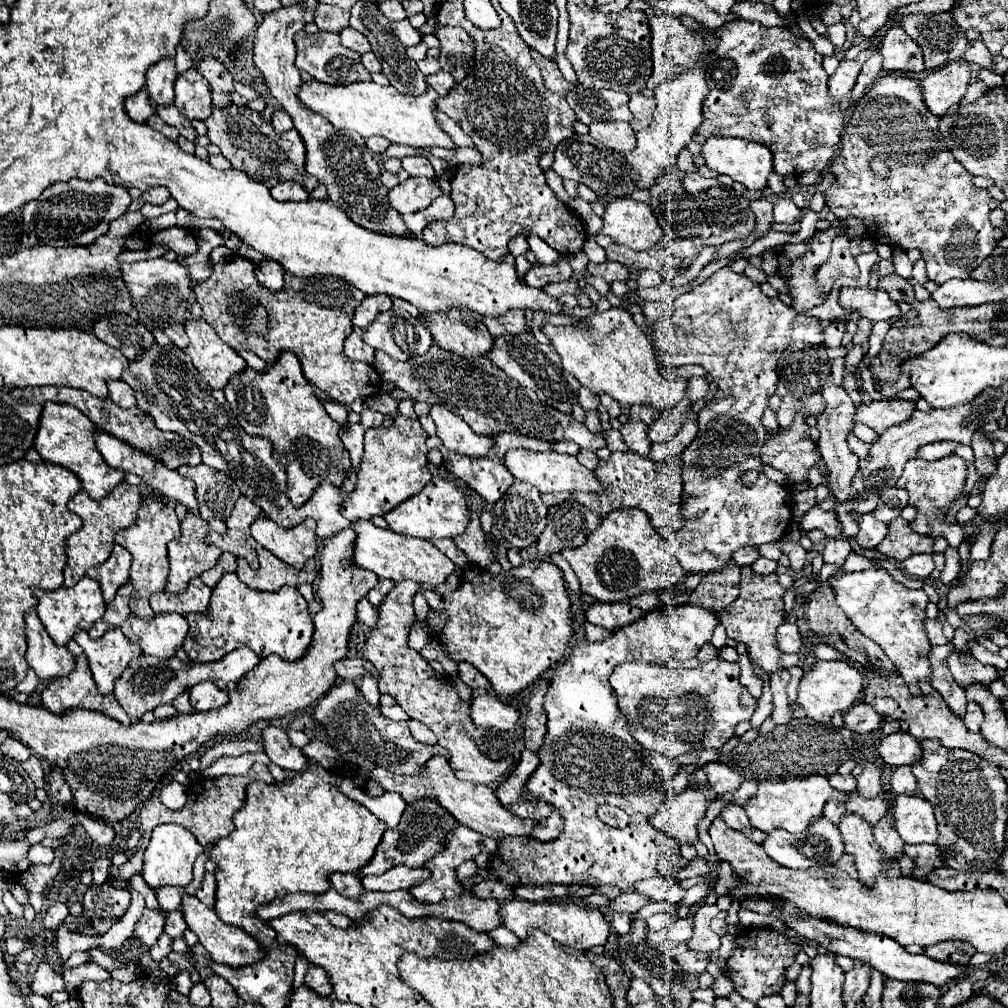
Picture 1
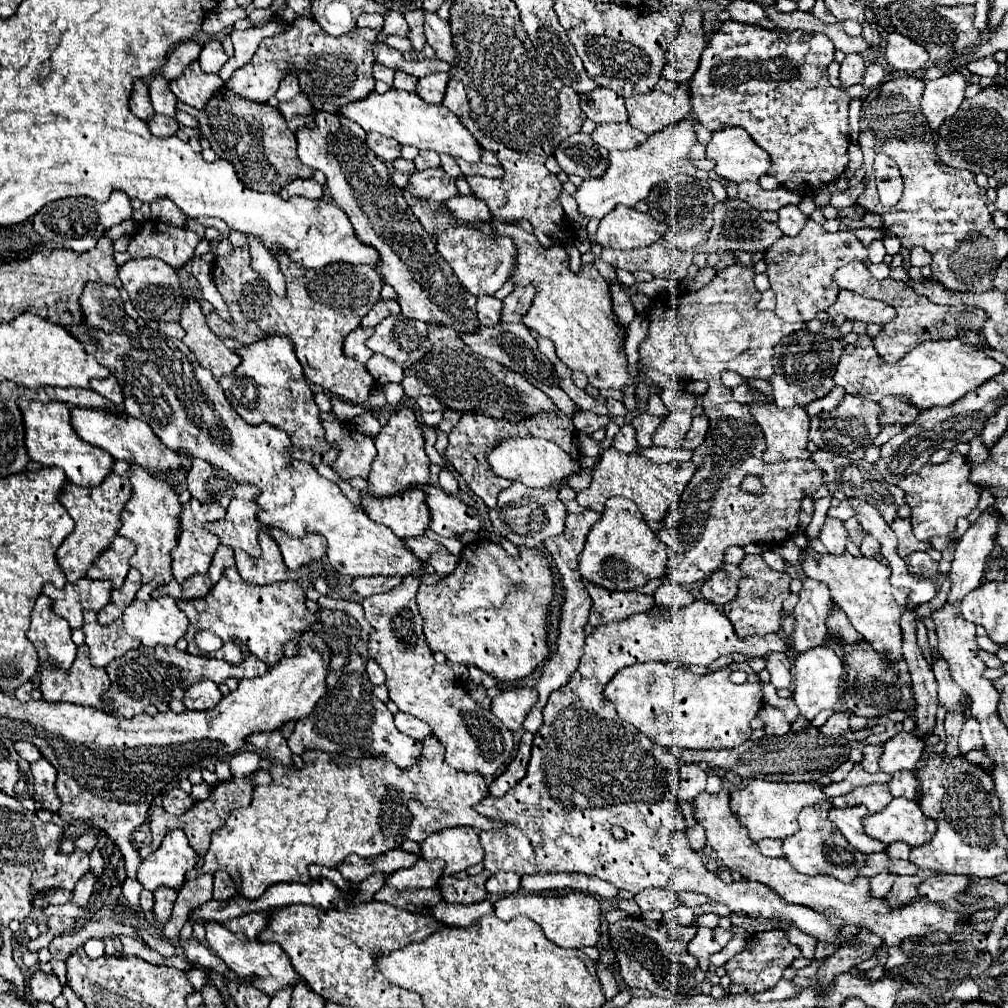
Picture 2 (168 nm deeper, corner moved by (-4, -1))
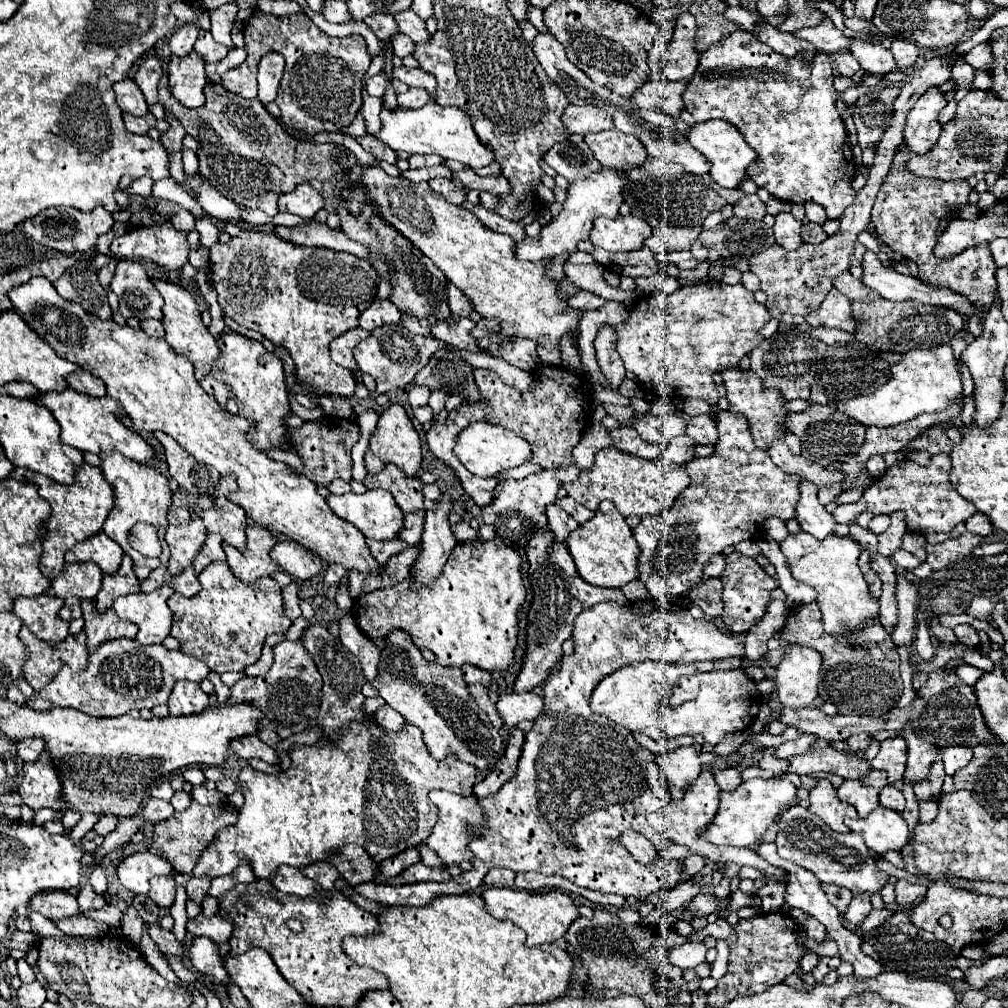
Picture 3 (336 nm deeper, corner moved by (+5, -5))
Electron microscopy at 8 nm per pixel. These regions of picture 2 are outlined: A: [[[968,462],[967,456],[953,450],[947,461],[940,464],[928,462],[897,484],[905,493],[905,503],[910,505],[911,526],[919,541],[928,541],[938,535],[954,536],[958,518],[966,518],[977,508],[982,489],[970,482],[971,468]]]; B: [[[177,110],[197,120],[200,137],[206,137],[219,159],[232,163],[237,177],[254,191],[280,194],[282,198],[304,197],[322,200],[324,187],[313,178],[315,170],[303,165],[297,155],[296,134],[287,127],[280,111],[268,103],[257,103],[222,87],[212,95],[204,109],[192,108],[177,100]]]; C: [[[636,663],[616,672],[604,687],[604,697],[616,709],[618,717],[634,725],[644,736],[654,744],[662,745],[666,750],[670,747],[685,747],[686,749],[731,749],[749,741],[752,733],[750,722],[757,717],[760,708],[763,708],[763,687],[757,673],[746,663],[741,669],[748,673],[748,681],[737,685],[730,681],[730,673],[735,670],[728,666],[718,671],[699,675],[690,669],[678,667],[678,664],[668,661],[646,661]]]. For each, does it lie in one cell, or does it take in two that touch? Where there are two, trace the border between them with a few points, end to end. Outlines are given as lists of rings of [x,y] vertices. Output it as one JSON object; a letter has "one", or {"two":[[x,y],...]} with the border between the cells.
{"A":"one","B":{"two":[[311,178],[295,178],[280,193]]},"C":"one"}

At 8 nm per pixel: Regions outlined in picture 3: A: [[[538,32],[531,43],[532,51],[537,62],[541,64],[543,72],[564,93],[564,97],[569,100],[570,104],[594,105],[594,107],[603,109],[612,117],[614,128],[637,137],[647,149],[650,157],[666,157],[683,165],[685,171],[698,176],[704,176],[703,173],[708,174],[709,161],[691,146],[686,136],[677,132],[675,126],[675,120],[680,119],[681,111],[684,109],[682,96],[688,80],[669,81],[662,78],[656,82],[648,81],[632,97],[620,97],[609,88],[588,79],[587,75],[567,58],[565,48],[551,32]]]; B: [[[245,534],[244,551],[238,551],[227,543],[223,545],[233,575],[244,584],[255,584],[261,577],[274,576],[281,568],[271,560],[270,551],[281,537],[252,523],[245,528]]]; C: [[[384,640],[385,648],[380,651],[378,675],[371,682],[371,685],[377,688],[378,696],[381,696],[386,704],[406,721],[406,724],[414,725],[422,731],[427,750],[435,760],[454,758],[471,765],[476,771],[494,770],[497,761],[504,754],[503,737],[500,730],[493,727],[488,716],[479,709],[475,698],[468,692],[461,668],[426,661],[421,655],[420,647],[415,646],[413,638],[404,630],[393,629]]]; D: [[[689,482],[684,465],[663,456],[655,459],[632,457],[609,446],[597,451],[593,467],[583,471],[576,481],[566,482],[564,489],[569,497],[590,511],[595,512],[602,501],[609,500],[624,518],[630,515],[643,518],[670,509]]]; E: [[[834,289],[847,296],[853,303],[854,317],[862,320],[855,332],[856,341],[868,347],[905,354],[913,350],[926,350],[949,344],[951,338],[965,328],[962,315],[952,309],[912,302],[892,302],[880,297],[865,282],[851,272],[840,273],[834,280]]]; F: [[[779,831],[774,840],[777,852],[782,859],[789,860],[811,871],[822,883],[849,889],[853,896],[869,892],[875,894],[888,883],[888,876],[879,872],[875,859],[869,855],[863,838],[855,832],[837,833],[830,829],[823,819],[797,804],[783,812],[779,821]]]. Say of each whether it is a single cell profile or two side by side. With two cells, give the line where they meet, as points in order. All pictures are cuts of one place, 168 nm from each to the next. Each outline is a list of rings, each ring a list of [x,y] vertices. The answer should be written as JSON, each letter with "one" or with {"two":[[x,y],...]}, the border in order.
{"A":{"two":[[630,98],[630,101],[638,108],[659,110],[668,114],[674,120]]},"B":"one","C":"one","D":"one","E":"one","F":"one"}

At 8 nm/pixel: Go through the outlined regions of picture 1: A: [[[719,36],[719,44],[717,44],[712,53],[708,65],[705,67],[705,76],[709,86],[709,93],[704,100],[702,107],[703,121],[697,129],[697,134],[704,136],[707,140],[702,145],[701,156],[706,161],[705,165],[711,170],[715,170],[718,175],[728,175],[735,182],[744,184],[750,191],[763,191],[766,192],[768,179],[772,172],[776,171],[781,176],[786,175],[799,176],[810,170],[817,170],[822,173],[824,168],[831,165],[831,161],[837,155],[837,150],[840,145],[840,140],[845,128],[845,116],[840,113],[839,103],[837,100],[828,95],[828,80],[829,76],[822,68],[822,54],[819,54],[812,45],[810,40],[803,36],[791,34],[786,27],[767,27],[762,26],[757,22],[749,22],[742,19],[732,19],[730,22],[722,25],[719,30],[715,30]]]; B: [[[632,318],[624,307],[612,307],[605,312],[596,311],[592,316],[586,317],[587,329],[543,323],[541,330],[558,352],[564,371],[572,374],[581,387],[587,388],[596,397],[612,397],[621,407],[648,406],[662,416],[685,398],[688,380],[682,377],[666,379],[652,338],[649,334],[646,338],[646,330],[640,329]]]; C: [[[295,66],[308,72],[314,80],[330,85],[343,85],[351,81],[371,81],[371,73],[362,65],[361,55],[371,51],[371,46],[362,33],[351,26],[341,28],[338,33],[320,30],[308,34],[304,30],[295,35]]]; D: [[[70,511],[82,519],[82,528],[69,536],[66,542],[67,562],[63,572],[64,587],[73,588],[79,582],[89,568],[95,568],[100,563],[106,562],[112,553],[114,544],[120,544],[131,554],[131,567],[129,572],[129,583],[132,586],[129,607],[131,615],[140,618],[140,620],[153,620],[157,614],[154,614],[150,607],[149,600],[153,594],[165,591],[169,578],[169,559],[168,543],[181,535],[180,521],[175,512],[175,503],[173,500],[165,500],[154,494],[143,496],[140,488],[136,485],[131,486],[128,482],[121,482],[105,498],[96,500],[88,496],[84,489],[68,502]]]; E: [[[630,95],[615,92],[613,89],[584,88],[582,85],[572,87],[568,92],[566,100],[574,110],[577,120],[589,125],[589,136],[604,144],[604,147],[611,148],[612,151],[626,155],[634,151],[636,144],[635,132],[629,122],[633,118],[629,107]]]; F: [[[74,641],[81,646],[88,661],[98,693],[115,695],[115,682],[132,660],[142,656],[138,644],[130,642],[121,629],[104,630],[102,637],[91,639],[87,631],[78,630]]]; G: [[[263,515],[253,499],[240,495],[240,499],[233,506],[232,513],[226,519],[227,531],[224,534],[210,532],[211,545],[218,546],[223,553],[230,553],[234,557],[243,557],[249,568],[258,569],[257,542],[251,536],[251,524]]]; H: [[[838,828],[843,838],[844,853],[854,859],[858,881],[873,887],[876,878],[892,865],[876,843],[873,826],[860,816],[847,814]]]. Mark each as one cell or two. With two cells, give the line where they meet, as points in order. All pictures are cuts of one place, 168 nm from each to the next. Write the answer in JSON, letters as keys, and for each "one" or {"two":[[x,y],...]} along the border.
{"A":{"two":[[707,138],[710,136],[733,136],[759,142],[771,152],[772,164],[775,170]]},"B":"one","C":{"two":[[337,33],[338,39],[346,47],[350,47],[361,54]]},"D":{"two":[[143,496],[135,521],[132,525],[123,527],[114,535],[115,542]]},"E":{"two":[[628,122],[609,120],[598,121],[589,125]]},"F":"one","G":"one","H":"one"}

